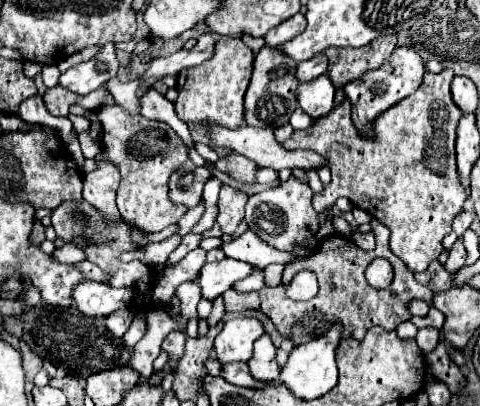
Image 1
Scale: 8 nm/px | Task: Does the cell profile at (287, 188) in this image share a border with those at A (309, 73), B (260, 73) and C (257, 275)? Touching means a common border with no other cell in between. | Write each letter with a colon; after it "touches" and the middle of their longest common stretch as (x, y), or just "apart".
A: apart
B: apart
C: apart

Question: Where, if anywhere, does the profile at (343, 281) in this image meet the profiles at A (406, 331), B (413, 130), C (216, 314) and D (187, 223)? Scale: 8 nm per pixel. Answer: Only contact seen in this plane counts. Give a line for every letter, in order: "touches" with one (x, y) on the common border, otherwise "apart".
A: touches (400, 323)
B: touches (390, 246)
C: touches (223, 303)
D: apart

